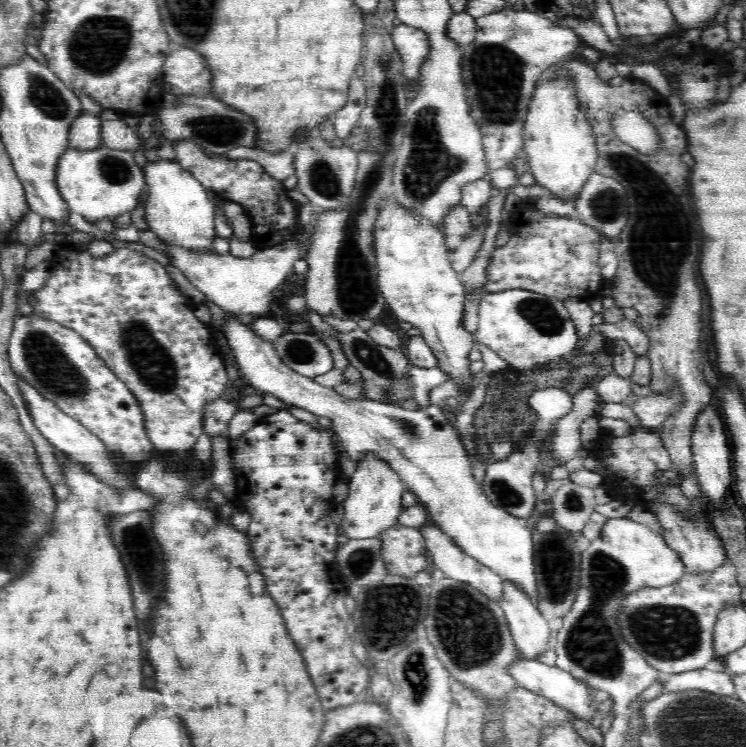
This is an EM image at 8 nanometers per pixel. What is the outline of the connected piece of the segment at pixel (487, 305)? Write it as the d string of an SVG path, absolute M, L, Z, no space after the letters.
M531 290L488 292L478 306L477 317L473 346L488 345L503 361L522 372L542 364L552 366L580 344L577 326L563 301Z

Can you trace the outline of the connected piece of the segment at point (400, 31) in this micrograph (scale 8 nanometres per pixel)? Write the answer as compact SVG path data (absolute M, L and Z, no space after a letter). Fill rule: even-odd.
M400 23L396 25L391 32L392 39L400 57L402 57L402 75L404 75L404 86L407 80L413 79L419 86L420 65L430 52L430 43L428 37L423 30L419 28L408 26L407 24Z

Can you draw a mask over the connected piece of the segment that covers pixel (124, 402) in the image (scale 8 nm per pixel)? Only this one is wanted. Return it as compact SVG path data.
M22 315L15 319L7 350L12 370L24 383L38 391L63 413L78 421L90 432L100 437L109 451L120 452L120 460L153 460L156 457L155 447L146 436L145 417L140 403L129 387L116 377L109 366L98 356L94 347L71 328L54 321L42 318L41 315Z

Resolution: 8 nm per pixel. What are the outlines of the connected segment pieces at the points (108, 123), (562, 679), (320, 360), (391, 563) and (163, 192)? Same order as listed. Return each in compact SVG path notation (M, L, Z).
M121 118L101 121L101 137L104 147L114 150L134 150L141 146L142 138L137 130L126 125Z
M520 658L508 668L508 673L512 673L518 685L550 699L554 704L570 711L576 719L591 721L597 713L600 713L598 710L600 702L590 696L588 685L560 668L547 666L538 660Z
M284 333L273 340L280 360L298 374L314 378L334 368L330 349L314 333Z
M396 524L384 530L378 537L381 540L380 556L386 565L388 574L404 578L413 578L418 572L429 566L426 545L419 528Z
M161 159L147 162L143 168L148 198L145 217L149 230L168 245L187 249L199 254L212 253L212 242L216 238L216 205L211 192L202 186L192 173L182 168L176 161Z

